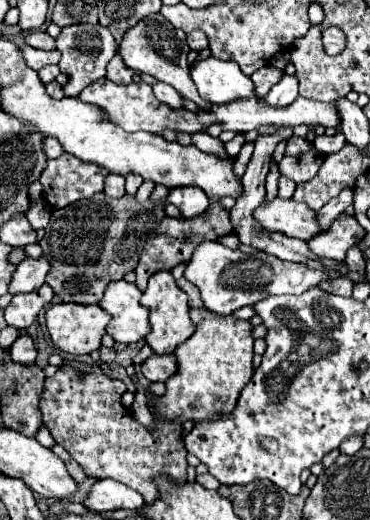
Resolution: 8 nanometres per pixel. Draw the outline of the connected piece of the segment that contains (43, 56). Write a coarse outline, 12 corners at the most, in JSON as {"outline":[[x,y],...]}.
{"outline":[[23,45],[27,67],[35,71],[57,65],[61,53]]}

